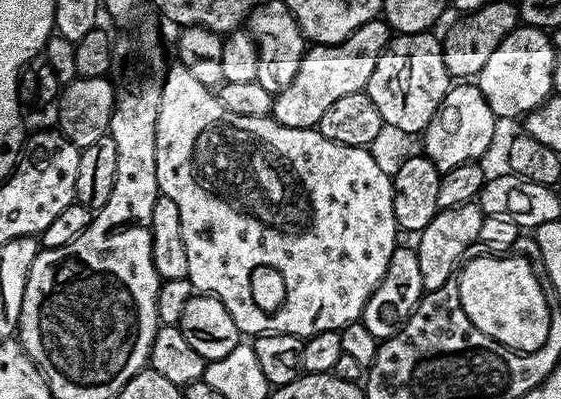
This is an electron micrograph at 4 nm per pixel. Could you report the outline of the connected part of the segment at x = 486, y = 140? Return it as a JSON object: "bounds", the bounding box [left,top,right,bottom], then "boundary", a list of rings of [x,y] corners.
{"bounds":[422,82,498,174],"boundary":[[[456,82],[451,85],[446,98],[438,106],[432,121],[422,133],[423,155],[429,156],[443,174],[454,170],[454,166],[479,161],[488,152],[496,136],[498,118],[490,110],[486,98],[482,98],[479,87],[472,82]]]}

